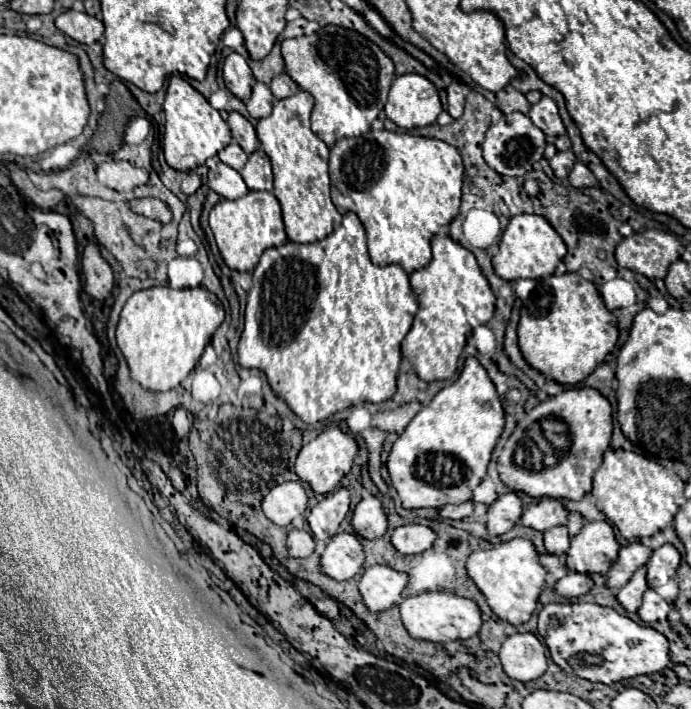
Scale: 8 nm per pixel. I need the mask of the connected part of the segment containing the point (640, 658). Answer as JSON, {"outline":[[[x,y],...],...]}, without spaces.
{"outline":[[[547,604],[539,612],[539,634],[545,638],[555,664],[559,664],[567,674],[587,678],[591,682],[611,684],[639,674],[655,674],[671,664],[669,640],[661,632],[641,626],[631,618],[617,614],[613,608],[599,604]]]}

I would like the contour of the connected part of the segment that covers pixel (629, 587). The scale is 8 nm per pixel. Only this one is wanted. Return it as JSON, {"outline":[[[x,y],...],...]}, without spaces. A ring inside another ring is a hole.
{"outline":[[[645,566],[643,568],[637,568],[637,572],[631,576],[631,580],[617,592],[617,600],[619,604],[627,610],[627,612],[637,612],[637,608],[641,606],[641,598],[643,598],[643,592],[647,590],[647,570]]]}

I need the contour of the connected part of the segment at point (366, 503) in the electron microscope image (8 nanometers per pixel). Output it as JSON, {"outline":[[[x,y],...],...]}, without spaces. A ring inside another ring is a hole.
{"outline":[[[375,496],[363,498],[353,510],[351,526],[361,538],[381,538],[387,532],[387,518],[383,514],[381,502]]]}

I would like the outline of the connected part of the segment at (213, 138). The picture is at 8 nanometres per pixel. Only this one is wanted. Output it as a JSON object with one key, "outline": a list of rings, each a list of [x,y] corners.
{"outline":[[[171,76],[165,96],[165,134],[163,134],[163,152],[165,160],[171,168],[189,172],[197,166],[205,164],[207,158],[217,156],[219,150],[223,150],[231,140],[231,130],[227,122],[221,118],[221,114],[205,100],[203,94],[199,94],[187,80],[181,76]]]}

